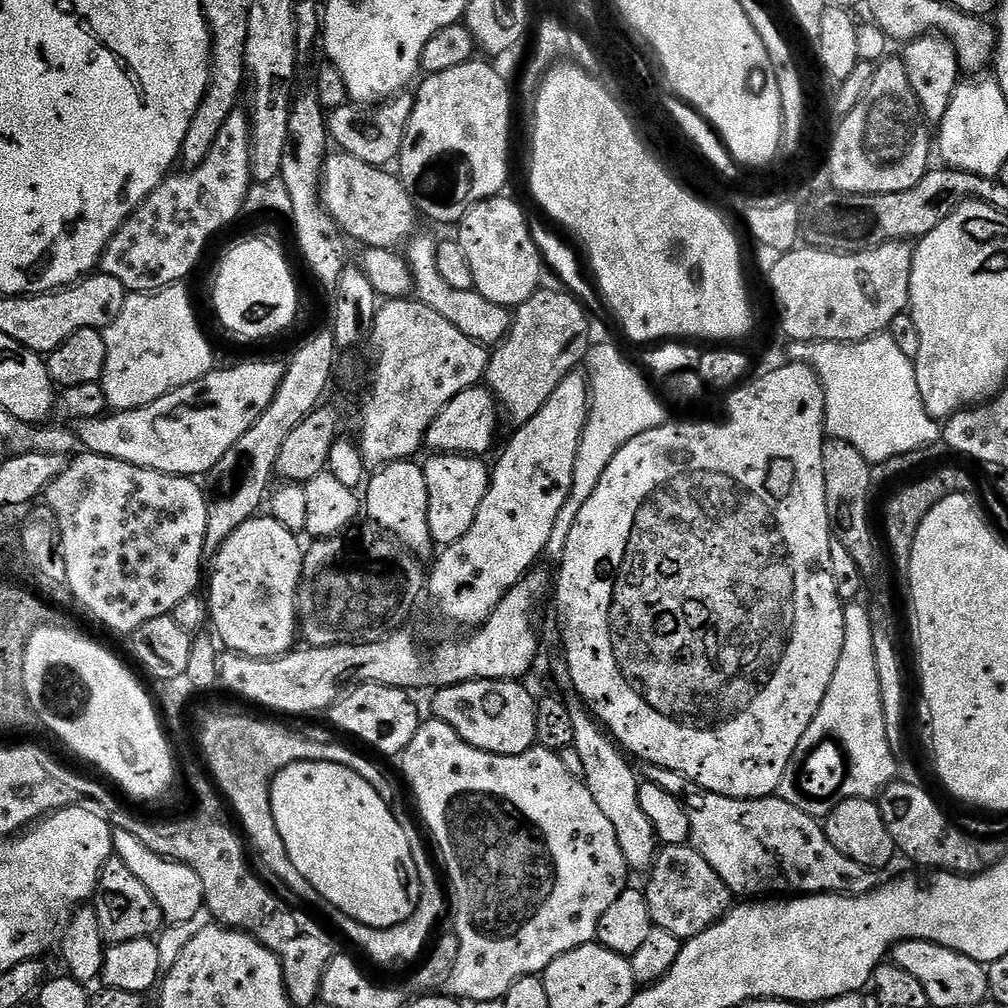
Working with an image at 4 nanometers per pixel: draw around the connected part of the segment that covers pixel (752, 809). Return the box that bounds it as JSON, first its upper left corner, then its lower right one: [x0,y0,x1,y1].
[642,764,878,898]

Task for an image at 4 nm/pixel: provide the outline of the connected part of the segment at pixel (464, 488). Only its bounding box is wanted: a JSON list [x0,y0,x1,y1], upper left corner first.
[422,454,490,546]

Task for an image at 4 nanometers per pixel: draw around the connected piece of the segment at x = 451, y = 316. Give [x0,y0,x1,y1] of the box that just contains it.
[406,234,513,346]

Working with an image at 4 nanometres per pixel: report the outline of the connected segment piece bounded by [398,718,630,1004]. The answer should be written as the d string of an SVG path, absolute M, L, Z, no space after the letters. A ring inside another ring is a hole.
M428 718L418 726L418 734L414 734L410 746L406 746L406 750L400 753L398 763L408 779L409 786L412 787L413 794L416 795L416 804L420 807L419 819L422 824L424 819L423 827L434 845L435 855L446 877L446 900L450 905L450 916L452 912L451 927L458 938L458 962L454 962L454 970L450 970L446 985L447 991L453 997L464 1002L477 1000L480 1004L488 1004L491 1000L503 1001L506 990L510 990L510 986L514 986L518 978L540 976L550 966L550 962L554 962L554 958L562 958L562 954L578 950L584 944L596 940L598 922L602 922L602 914L606 914L606 910L610 910L610 906L618 902L624 889L629 887L630 869L626 858L622 858L622 846L618 846L618 834L614 834L610 818L602 814L598 802L594 802L594 794L590 794L583 780L574 778L574 774L570 774L570 770L562 766L560 753L534 746L517 756L490 754L486 750L470 746L470 742L466 742L454 729L446 726L446 722Z

